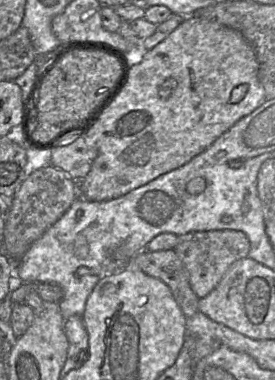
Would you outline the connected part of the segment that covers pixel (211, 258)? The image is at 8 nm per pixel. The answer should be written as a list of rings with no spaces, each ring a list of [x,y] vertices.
[[[236,230],[189,232],[179,236],[174,250],[189,273],[192,290],[201,299],[216,288],[236,261],[248,257],[250,242],[243,232]]]

